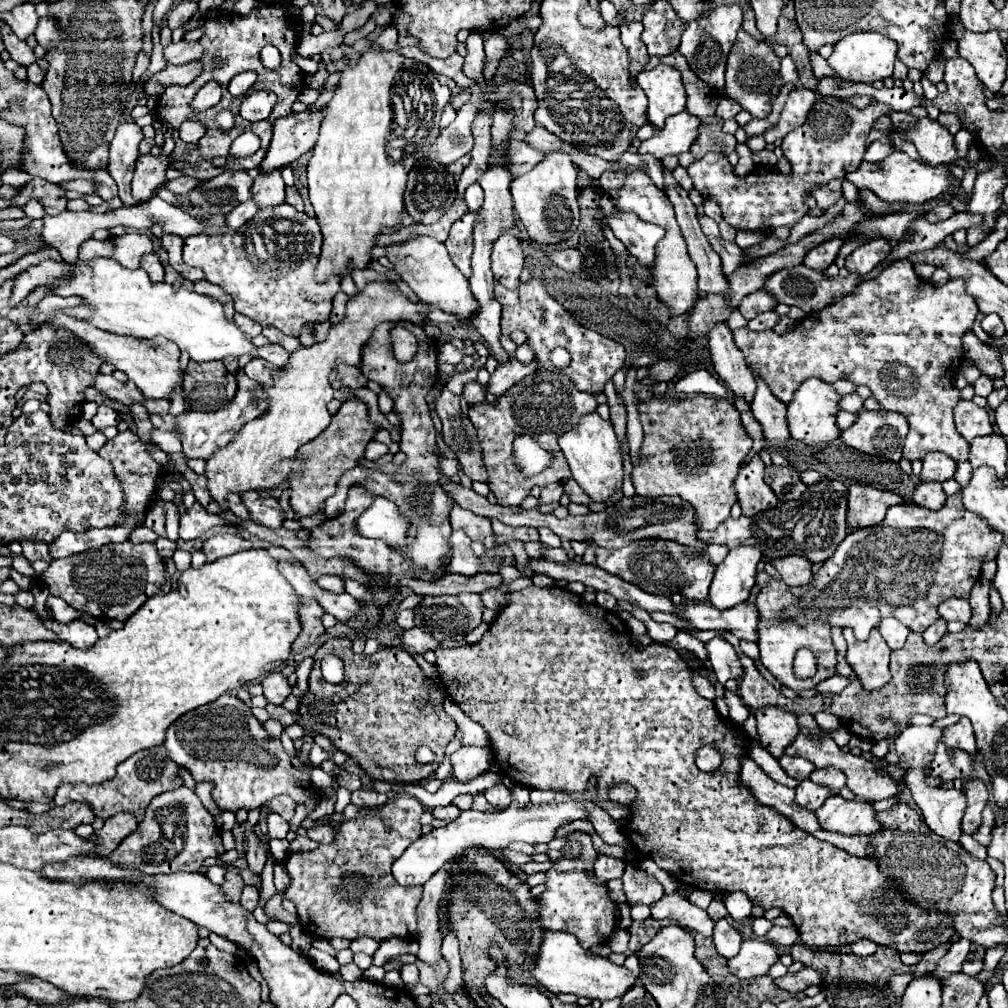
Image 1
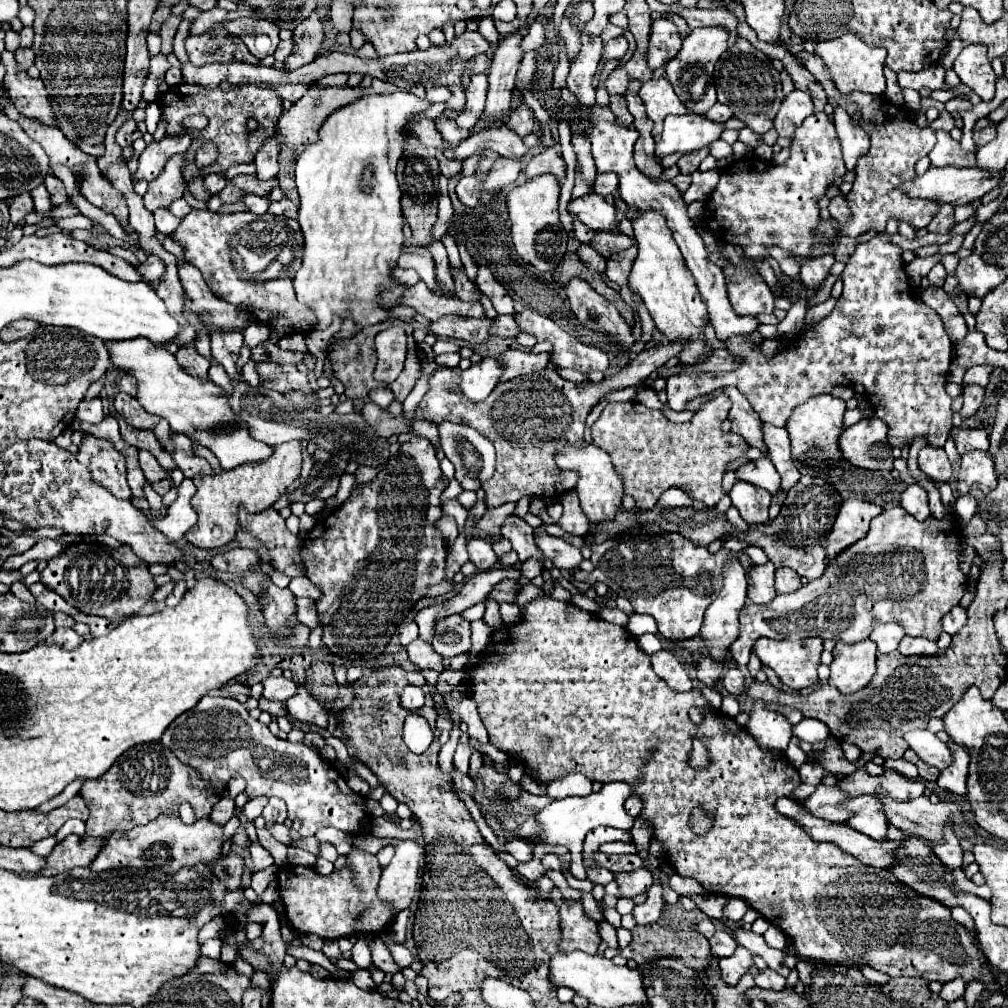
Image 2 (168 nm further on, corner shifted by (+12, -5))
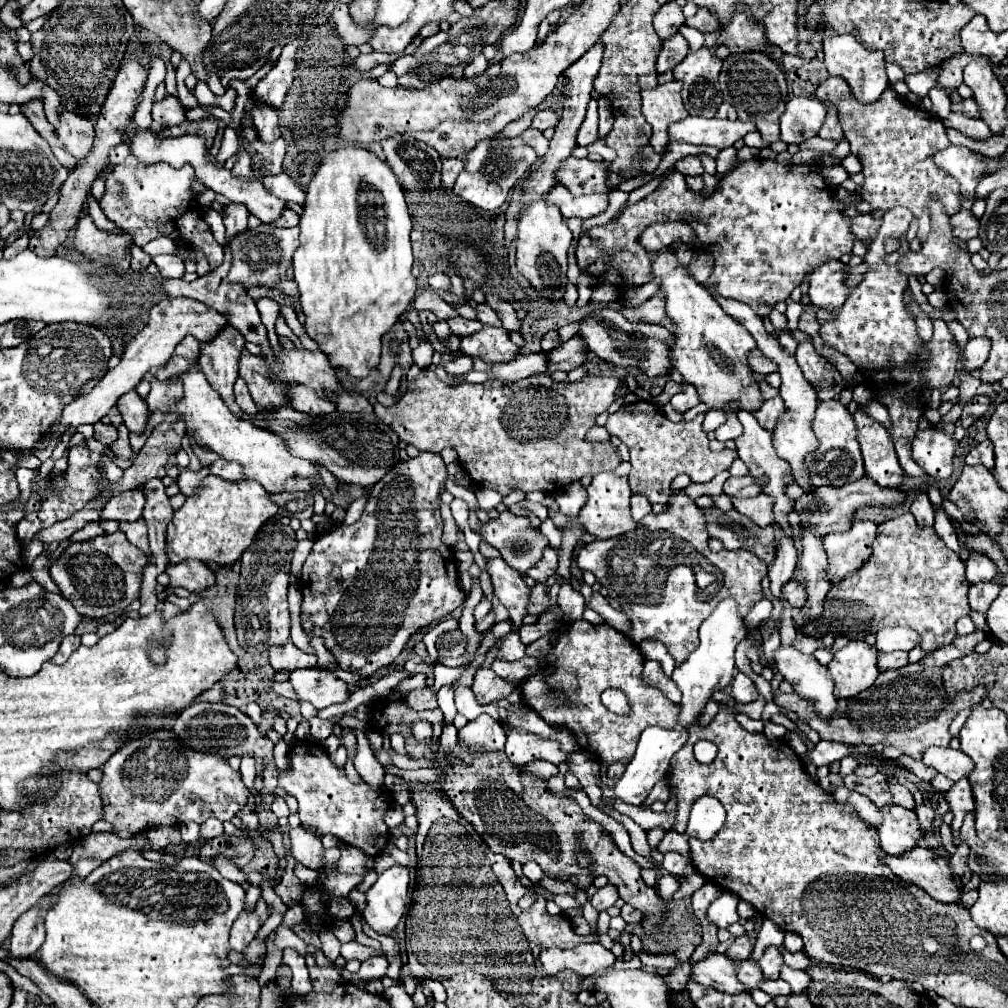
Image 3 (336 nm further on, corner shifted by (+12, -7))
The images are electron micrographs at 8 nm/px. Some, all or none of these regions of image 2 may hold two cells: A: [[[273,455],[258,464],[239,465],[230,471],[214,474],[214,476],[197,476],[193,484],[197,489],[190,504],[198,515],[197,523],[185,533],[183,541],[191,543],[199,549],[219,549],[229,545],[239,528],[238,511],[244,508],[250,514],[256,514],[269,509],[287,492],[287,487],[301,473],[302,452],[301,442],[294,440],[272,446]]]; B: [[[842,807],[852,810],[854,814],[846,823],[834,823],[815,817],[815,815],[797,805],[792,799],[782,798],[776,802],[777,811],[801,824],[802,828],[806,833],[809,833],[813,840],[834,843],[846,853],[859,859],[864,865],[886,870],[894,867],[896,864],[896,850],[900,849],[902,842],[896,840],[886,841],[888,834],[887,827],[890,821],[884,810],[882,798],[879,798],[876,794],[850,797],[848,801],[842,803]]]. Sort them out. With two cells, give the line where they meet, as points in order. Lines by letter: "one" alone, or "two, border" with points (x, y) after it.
A: one
B: two, border (845, 823), (876, 840), (885, 840)

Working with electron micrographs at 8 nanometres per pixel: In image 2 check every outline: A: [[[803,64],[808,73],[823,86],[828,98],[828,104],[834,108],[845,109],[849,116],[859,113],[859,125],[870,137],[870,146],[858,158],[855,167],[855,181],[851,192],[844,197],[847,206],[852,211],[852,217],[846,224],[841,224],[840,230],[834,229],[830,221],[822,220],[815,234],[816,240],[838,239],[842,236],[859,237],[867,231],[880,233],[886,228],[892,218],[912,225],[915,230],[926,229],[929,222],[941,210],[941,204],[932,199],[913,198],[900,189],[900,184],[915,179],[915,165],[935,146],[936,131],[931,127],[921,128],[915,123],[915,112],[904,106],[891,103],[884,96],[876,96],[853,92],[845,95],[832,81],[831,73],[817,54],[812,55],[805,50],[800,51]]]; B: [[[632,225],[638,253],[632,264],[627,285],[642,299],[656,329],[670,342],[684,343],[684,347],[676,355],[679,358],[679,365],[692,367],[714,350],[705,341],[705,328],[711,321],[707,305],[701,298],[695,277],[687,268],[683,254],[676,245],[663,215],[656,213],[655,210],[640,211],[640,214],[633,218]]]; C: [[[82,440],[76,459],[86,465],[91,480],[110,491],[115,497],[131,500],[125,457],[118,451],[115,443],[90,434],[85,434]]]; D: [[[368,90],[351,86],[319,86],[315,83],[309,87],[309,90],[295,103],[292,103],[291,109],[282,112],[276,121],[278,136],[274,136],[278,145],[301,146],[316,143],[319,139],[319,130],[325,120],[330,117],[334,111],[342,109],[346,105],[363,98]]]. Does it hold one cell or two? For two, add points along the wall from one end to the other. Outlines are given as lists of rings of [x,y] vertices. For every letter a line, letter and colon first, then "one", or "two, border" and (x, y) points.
A: one
B: one
C: one
D: one

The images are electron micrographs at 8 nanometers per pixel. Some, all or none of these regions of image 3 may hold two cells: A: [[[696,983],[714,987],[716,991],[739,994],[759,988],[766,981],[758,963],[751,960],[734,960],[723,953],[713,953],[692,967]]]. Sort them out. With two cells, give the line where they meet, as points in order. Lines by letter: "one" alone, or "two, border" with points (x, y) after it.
A: two, border (736, 960), (736, 977), (746, 989)

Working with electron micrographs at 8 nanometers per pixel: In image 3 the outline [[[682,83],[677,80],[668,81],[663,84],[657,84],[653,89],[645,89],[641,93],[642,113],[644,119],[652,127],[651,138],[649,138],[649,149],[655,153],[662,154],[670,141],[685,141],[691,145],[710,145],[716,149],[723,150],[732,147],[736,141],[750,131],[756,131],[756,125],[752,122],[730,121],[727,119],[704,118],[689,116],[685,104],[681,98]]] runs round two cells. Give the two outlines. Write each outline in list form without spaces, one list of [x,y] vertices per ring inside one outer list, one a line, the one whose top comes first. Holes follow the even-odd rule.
[[[677,80],[668,81],[663,84],[657,84],[653,89],[645,89],[641,93],[642,98],[642,113],[644,119],[652,127],[651,138],[649,138],[649,149],[655,153],[662,154],[668,145],[668,128],[672,122],[678,122],[689,116],[685,104],[681,98],[682,83]]]
[[[687,116],[682,121],[672,122],[668,128],[669,141],[685,141],[691,145],[710,145],[723,150],[732,147],[749,132],[756,131],[752,122],[727,119]]]

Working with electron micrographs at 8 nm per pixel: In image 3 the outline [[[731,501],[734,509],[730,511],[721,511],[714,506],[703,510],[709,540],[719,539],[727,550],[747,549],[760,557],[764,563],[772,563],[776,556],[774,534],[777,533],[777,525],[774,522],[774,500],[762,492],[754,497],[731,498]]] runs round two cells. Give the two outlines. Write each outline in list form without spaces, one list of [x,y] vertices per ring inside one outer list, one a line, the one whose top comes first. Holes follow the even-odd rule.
[[[761,493],[754,497],[731,498],[733,508],[745,518],[751,519],[759,527],[775,524],[773,505],[770,495]]]
[[[714,506],[703,510],[703,517],[709,540],[719,539],[724,549],[747,549],[766,564],[775,559],[774,534],[777,533],[777,525],[759,527],[735,509],[721,511]]]

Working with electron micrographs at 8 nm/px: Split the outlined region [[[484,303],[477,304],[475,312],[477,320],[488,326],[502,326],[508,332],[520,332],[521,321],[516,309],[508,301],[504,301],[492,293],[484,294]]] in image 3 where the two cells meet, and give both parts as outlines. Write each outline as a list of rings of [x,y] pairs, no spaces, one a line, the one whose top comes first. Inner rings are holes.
[[[492,293],[484,294],[484,296],[484,303],[497,313],[500,322],[502,322],[502,327],[508,332],[520,332],[521,321],[517,316],[516,309],[513,309],[508,301],[504,301],[500,297],[492,295]]]
[[[485,303],[477,304],[477,307],[474,308],[477,316],[477,320],[482,324],[488,326],[499,327],[502,326],[502,322],[500,322],[497,313],[489,307],[489,305]]]

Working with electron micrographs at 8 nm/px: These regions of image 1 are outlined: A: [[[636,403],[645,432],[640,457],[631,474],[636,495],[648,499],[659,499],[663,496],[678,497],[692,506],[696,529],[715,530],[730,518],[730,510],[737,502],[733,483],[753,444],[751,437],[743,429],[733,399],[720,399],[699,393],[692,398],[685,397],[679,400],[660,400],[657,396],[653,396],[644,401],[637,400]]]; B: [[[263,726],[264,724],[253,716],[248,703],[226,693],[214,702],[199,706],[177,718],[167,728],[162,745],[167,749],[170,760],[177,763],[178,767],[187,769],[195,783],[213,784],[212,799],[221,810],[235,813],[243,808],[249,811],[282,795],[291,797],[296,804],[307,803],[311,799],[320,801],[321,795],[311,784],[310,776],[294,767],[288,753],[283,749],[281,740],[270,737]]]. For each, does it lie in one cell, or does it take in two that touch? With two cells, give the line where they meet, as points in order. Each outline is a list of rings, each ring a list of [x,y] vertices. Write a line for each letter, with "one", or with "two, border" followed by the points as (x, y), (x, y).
A: one
B: one

